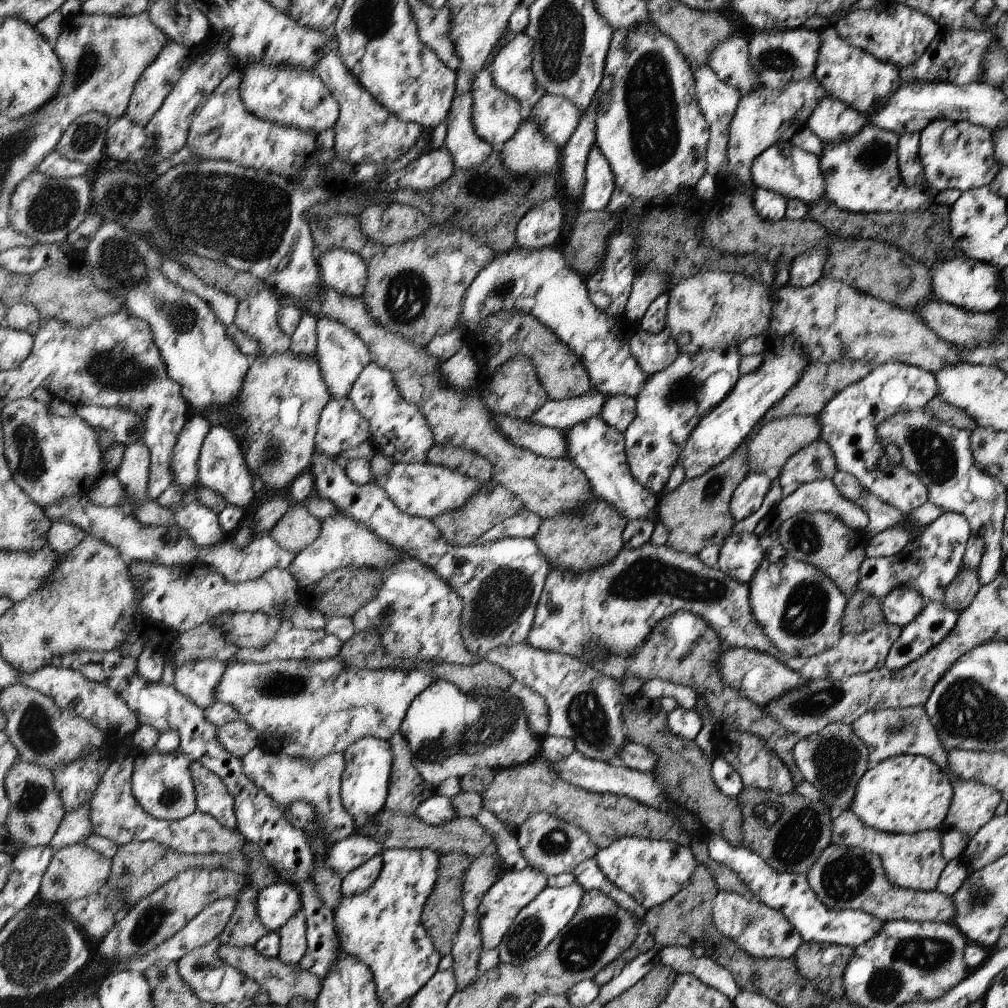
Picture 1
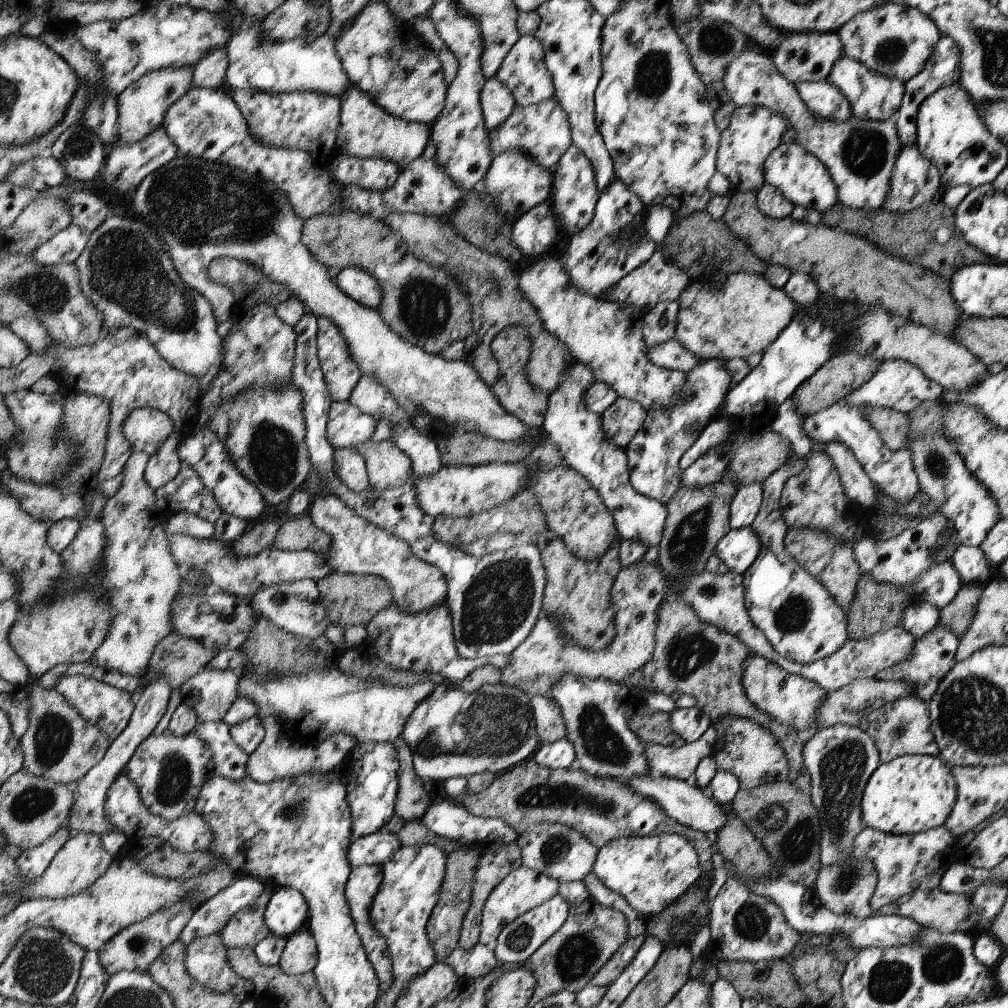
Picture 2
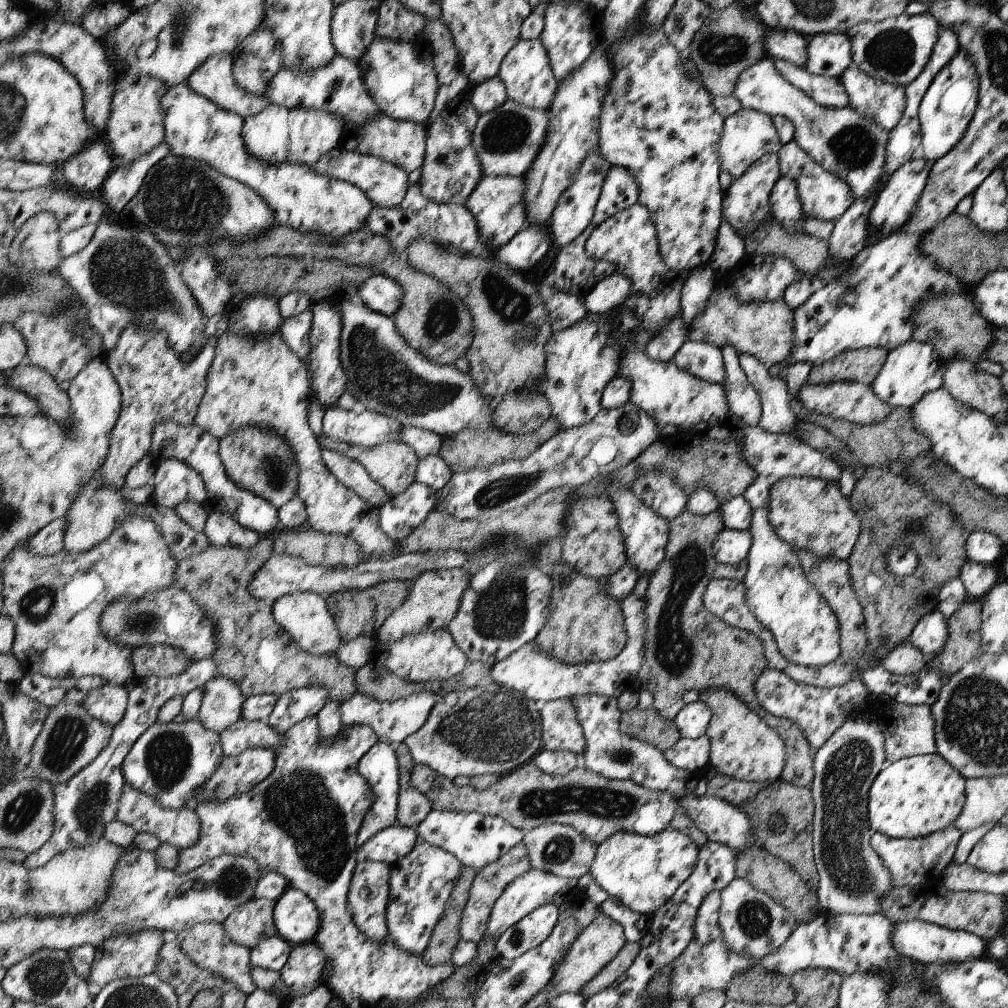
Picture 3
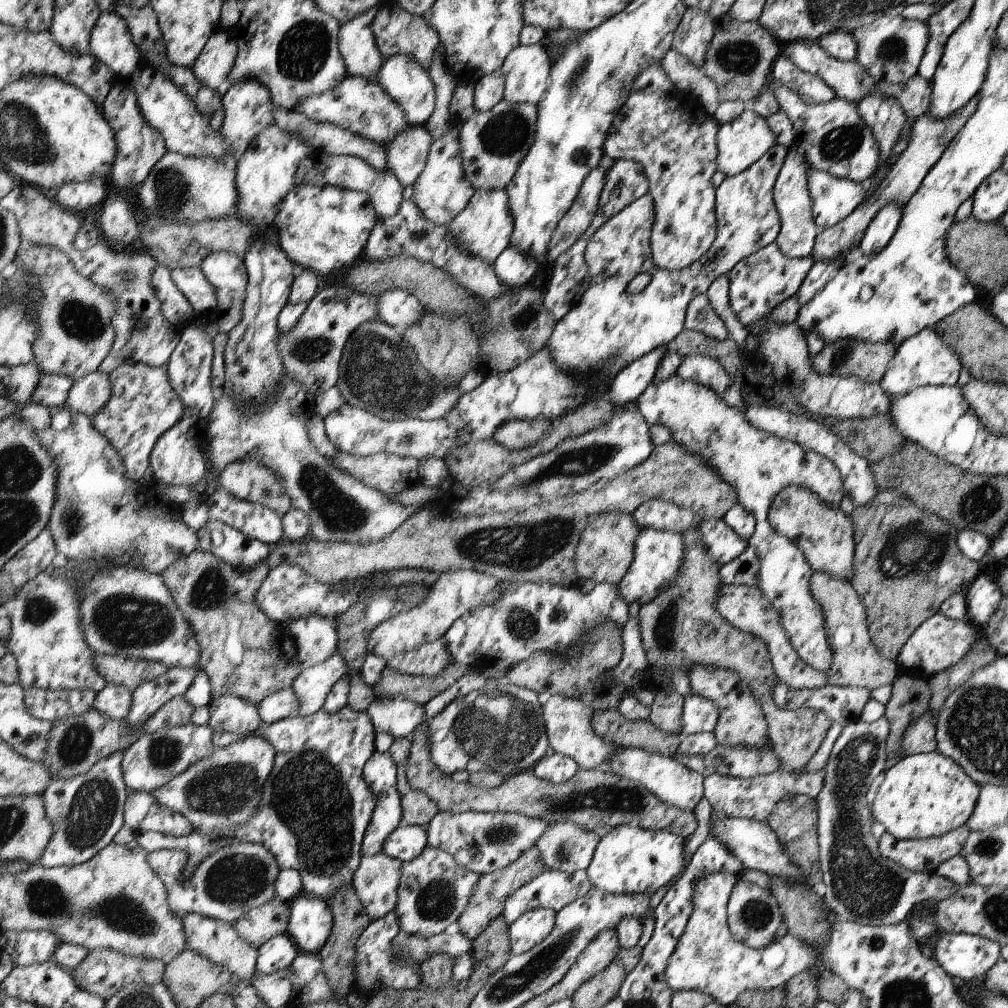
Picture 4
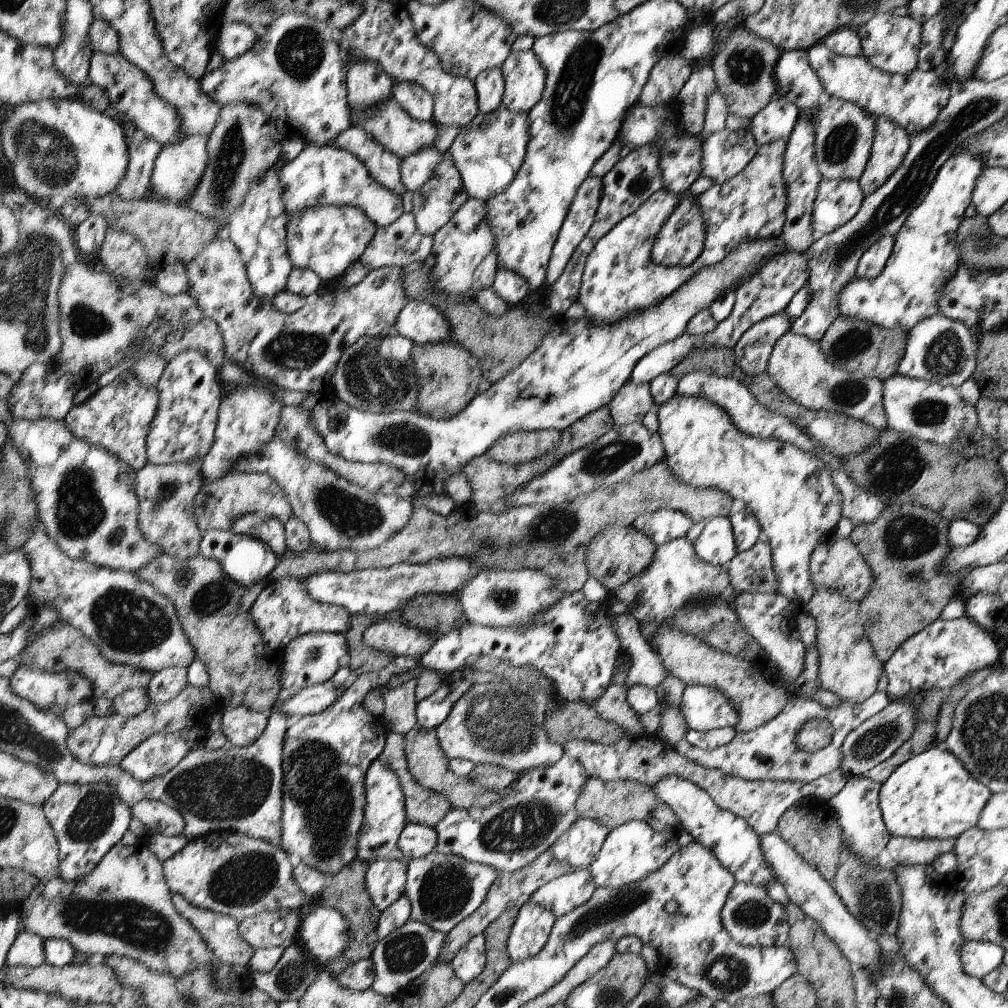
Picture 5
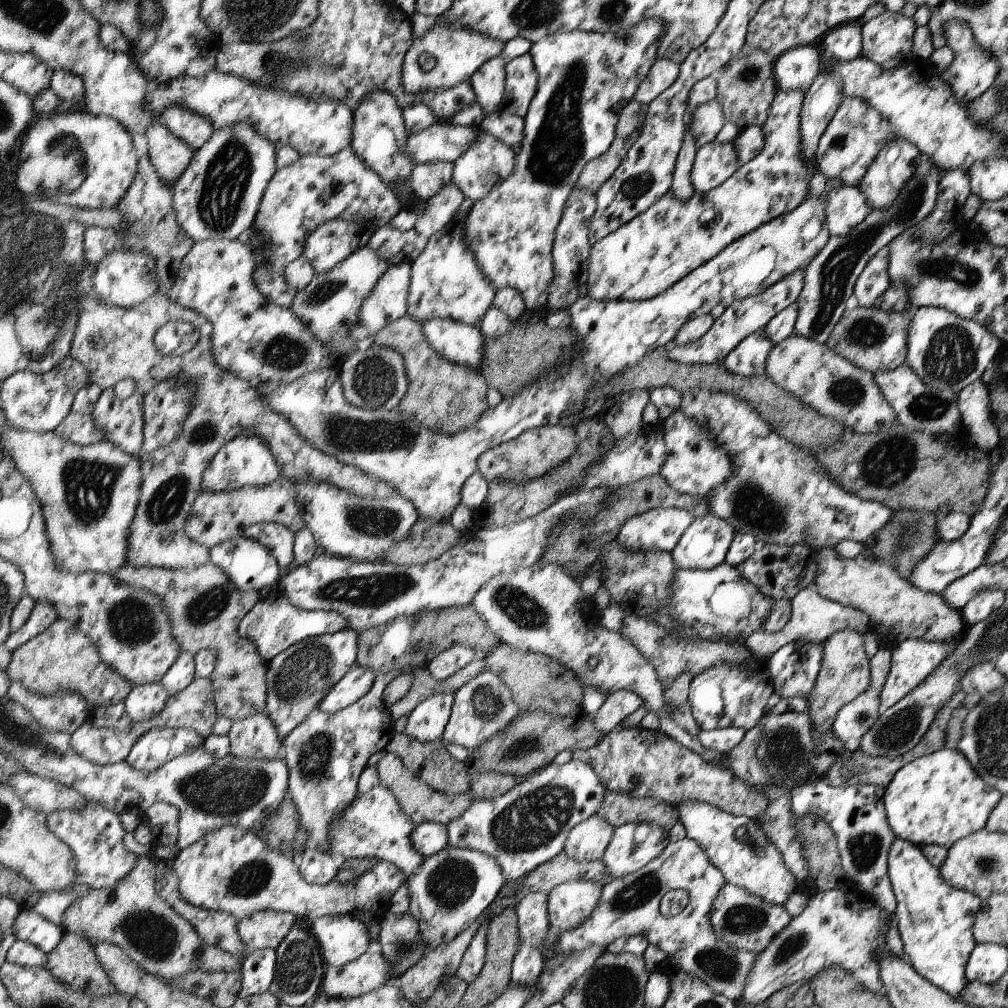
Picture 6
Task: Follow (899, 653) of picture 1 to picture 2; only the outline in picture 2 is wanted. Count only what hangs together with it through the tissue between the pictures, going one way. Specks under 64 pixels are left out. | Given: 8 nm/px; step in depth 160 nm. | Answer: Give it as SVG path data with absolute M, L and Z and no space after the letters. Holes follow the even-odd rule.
M938 624L934 631L916 639L915 649L906 661L876 673L873 678L881 681L907 681L912 683L915 687L915 694L928 703L934 696L940 680L957 663L955 654L958 645L959 638L953 632L946 630L942 624Z

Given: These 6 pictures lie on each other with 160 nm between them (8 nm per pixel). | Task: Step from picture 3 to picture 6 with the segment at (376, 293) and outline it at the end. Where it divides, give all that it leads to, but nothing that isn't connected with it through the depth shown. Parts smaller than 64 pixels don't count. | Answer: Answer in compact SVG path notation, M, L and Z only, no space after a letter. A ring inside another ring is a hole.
M451 318L420 321L428 344L453 363L478 369L483 365L485 337L476 325Z

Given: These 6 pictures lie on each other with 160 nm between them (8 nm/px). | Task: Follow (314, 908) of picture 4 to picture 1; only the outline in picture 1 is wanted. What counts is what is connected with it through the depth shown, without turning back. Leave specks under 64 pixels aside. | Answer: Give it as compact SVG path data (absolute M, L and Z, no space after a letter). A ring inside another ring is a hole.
M279 880L259 890L257 898L259 917L268 932L283 928L302 909L302 904L298 887L288 880Z

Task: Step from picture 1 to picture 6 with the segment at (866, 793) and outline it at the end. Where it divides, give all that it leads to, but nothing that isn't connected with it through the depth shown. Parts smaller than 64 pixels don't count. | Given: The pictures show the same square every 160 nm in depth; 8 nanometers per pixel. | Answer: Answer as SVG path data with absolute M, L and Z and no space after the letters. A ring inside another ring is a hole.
M944 747L903 766L885 788L882 800L888 824L896 837L921 847L940 845L950 848L961 838L985 828L1002 795L980 778L967 755L958 749Z

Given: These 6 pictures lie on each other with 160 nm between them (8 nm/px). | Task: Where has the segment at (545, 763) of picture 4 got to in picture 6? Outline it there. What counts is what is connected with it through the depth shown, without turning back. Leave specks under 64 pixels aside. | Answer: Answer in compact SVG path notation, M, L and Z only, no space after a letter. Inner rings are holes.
M572 758L566 764L557 765L552 762L543 769L526 775L519 779L514 788L500 797L475 800L471 808L458 820L447 824L450 831L448 846L492 855L498 859L507 879L489 906L491 915L479 926L473 941L466 949L457 968L456 977L471 983L480 974L485 963L487 926L492 918L508 907L516 908L517 883L540 865L564 852L571 830L580 822L598 814L606 801L606 794L606 786L599 779L594 767Z

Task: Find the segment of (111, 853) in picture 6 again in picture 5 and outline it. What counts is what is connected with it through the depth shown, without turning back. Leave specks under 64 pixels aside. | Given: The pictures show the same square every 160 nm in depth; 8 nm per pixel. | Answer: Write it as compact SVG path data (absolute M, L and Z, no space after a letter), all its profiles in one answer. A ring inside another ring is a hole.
M112 782L94 784L62 783L44 806L59 839L61 871L64 880L75 882L88 877L92 870L119 845L132 820L131 808L120 799Z

